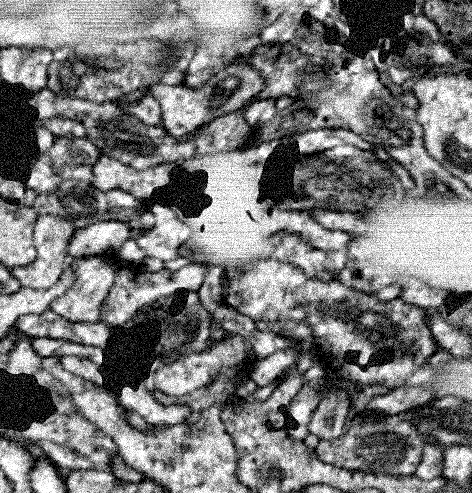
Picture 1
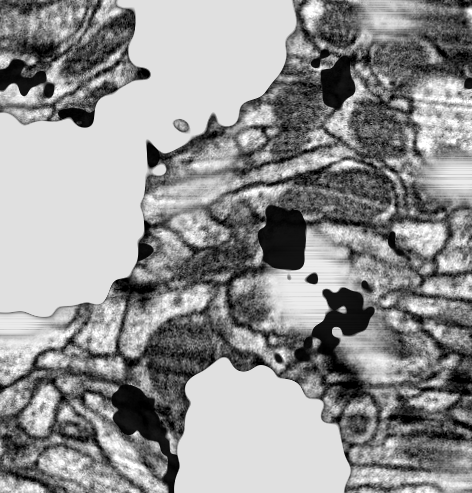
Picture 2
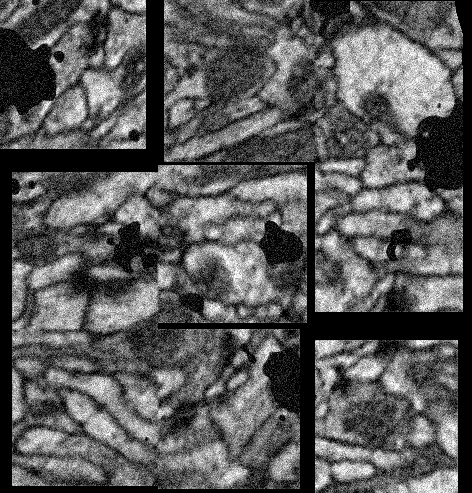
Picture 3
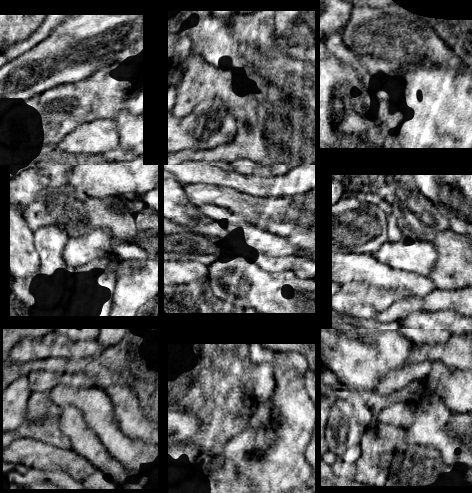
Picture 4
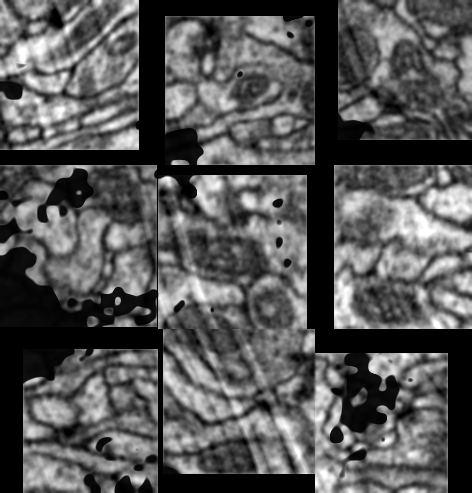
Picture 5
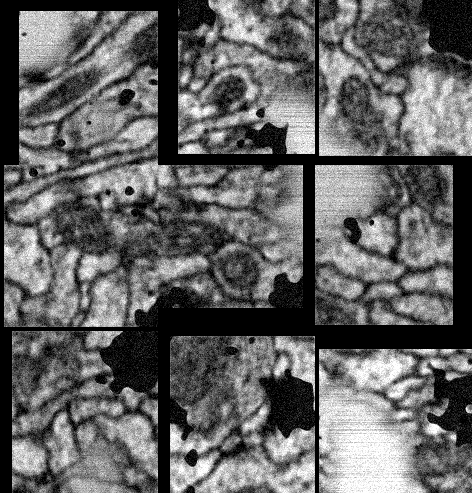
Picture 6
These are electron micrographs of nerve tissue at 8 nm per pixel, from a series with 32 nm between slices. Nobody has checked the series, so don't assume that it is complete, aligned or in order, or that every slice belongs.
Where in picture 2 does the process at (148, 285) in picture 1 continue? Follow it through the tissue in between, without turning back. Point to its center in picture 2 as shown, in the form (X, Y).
(148, 308)

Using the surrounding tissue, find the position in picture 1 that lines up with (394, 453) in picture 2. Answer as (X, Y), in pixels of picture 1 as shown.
(351, 455)

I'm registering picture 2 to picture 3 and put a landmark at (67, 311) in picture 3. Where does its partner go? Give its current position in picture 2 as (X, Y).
(111, 317)

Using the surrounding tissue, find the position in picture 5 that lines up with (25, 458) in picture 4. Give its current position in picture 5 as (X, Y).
(113, 448)

